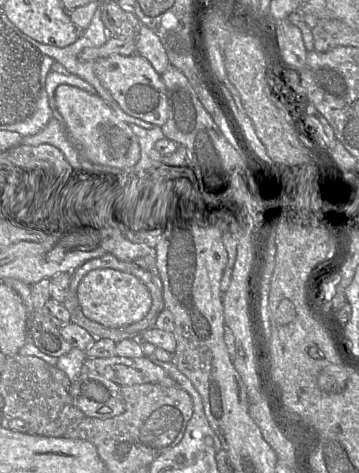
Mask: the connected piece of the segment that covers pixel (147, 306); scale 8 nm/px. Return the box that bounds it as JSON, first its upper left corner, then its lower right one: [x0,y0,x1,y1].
[77,269,152,328]

